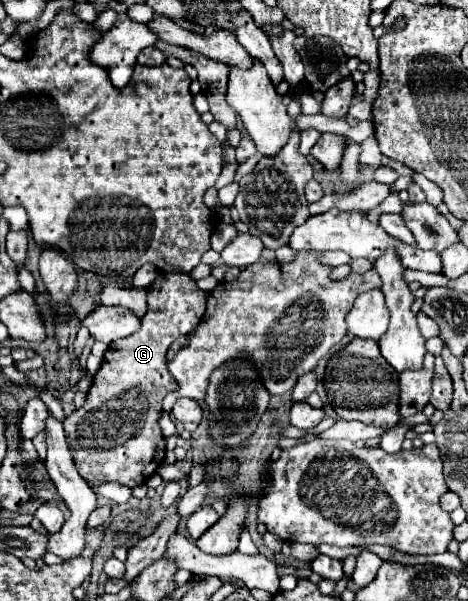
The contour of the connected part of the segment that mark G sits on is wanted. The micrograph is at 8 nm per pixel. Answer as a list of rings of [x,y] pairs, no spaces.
[[[161,273],[151,283],[151,291],[147,295],[147,313],[141,317],[141,327],[133,335],[117,339],[117,343],[107,349],[103,365],[93,379],[93,387],[87,395],[85,405],[73,411],[73,415],[67,417],[63,423],[67,439],[71,441],[73,461],[77,463],[77,471],[83,479],[93,483],[115,481],[133,489],[145,483],[163,463],[165,437],[159,429],[159,417],[163,413],[161,403],[167,393],[179,389],[177,381],[167,369],[167,351],[173,341],[177,341],[181,335],[189,335],[201,323],[201,317],[205,313],[205,299],[207,293],[197,289],[195,281],[187,273]]]

